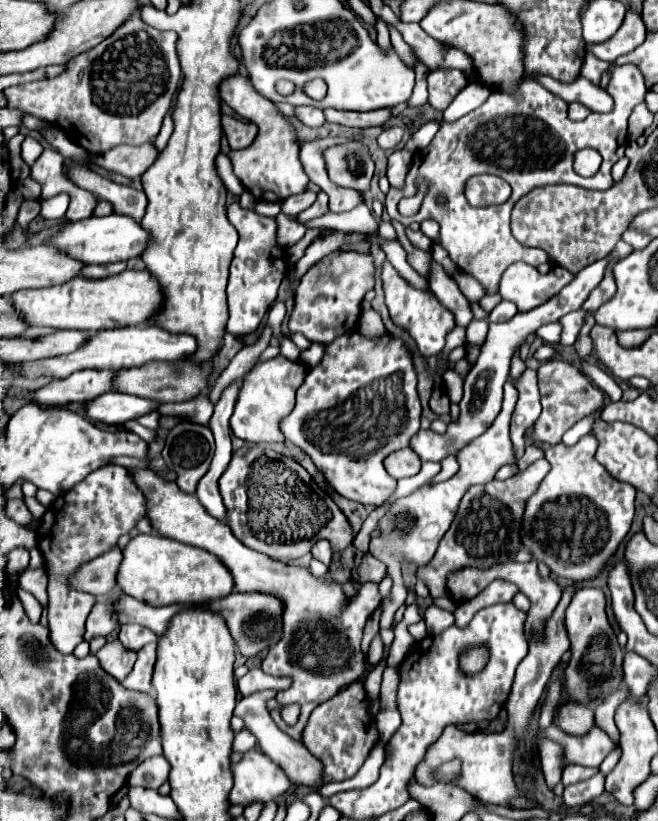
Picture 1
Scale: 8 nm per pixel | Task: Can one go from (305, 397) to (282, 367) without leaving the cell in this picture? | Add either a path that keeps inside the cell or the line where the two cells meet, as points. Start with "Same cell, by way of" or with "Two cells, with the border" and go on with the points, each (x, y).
Two cells, with the border (288, 442), (286, 437), (280, 432), (280, 420), (292, 412), (295, 406), (297, 387), (300, 387), (309, 368)

